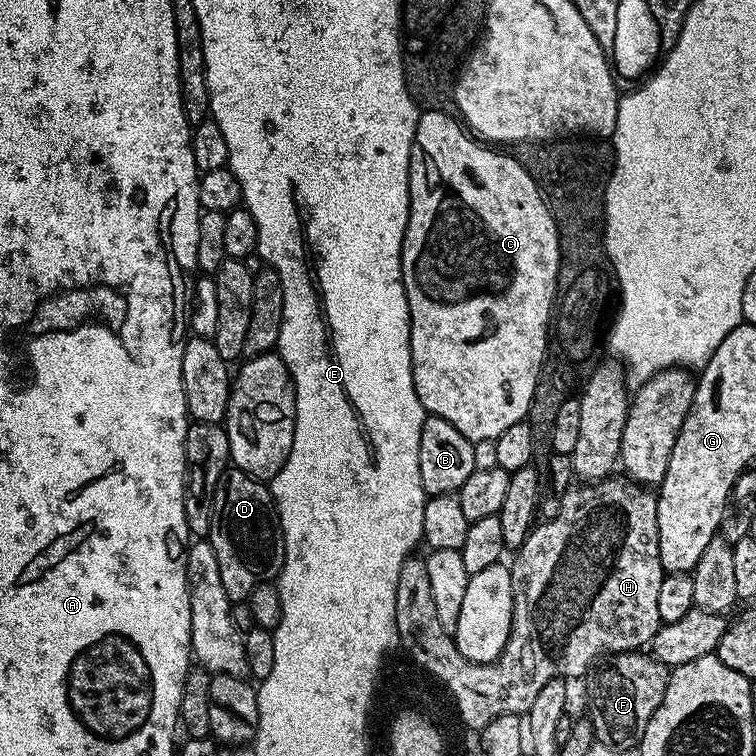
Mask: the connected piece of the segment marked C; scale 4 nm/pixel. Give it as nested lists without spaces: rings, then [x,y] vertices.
[[[444,110],[421,111],[416,118],[414,142],[410,150],[408,167],[410,214],[400,251],[400,279],[404,281],[410,318],[412,377],[418,402],[422,402],[427,415],[450,422],[450,426],[454,426],[458,434],[462,434],[470,441],[495,441],[502,434],[502,430],[510,430],[510,426],[527,417],[530,402],[534,398],[534,386],[540,377],[540,367],[544,365],[544,352],[548,349],[548,325],[556,298],[556,279],[560,273],[560,236],[556,233],[552,211],[548,209],[548,201],[541,194],[539,184],[520,165],[515,155],[503,156],[500,153],[503,151],[485,146],[479,139],[473,138],[465,131],[455,115],[452,117],[447,116],[448,114]]]

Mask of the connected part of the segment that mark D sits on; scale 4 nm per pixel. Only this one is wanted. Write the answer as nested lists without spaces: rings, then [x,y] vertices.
[[[232,466],[218,478],[218,486],[212,499],[212,530],[210,533],[214,558],[218,558],[218,571],[222,574],[222,586],[233,602],[247,601],[254,586],[275,581],[284,565],[284,535],[280,532],[280,517],[272,501],[272,489],[265,481],[256,480],[241,468]]]

